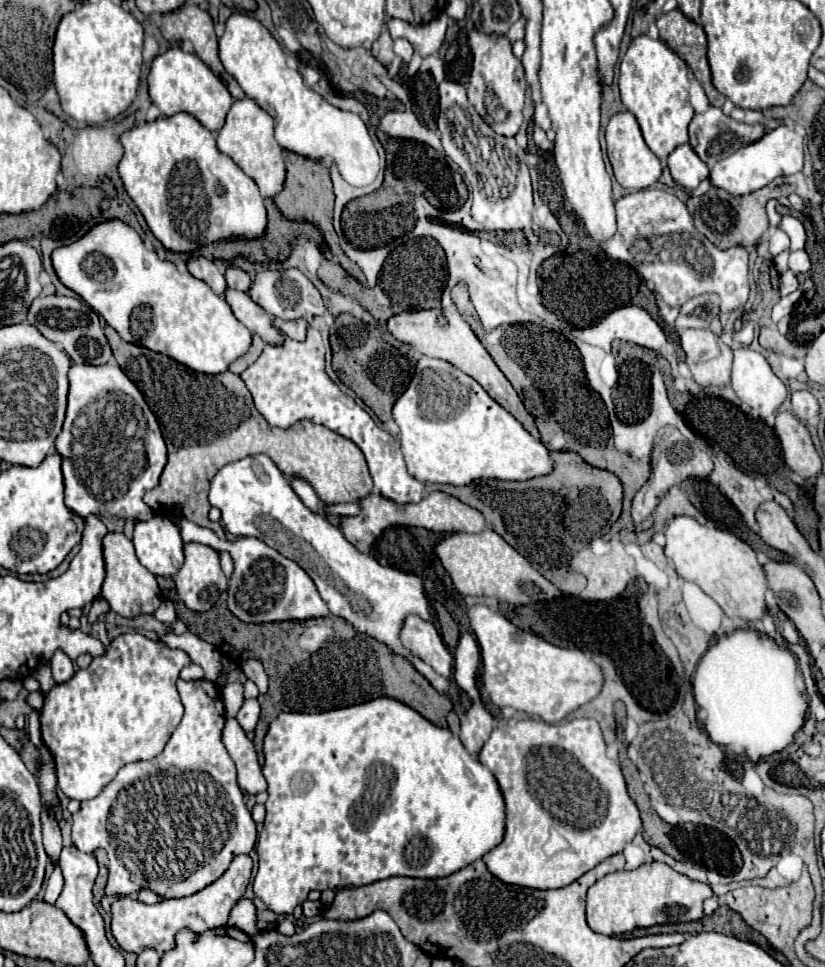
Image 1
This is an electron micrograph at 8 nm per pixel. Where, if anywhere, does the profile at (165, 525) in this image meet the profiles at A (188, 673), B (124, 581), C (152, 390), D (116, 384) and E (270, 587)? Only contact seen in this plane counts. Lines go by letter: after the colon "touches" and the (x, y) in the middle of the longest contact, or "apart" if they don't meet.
A: apart
B: touches (140, 561)
C: touches (161, 515)
D: touches (146, 520)
E: touches (179, 534)

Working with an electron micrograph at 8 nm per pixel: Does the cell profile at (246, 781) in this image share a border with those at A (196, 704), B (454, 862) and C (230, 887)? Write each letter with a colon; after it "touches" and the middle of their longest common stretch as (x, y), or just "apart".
A: touches (231, 758)
B: touches (264, 779)
C: apart

